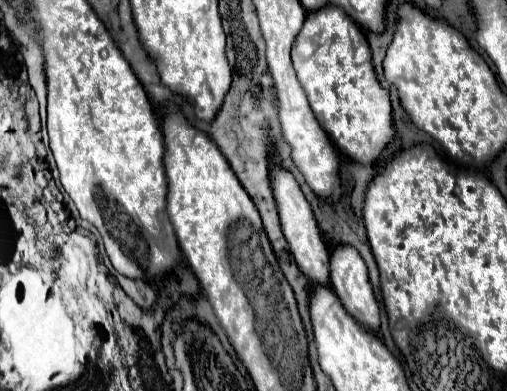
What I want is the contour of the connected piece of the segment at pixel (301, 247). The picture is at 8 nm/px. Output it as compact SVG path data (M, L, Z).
M271 162L271 188L275 194L275 202L279 206L279 216L281 216L281 226L283 226L283 234L289 242L289 250L299 266L299 270L313 282L313 284L321 284L327 286L329 284L329 274L327 274L327 266L329 266L329 252L327 246L321 238L321 232L317 228L317 222L313 218L313 212L309 208L309 202L305 200L299 184L295 182L293 174L283 170L281 166L275 166L275 162Z

